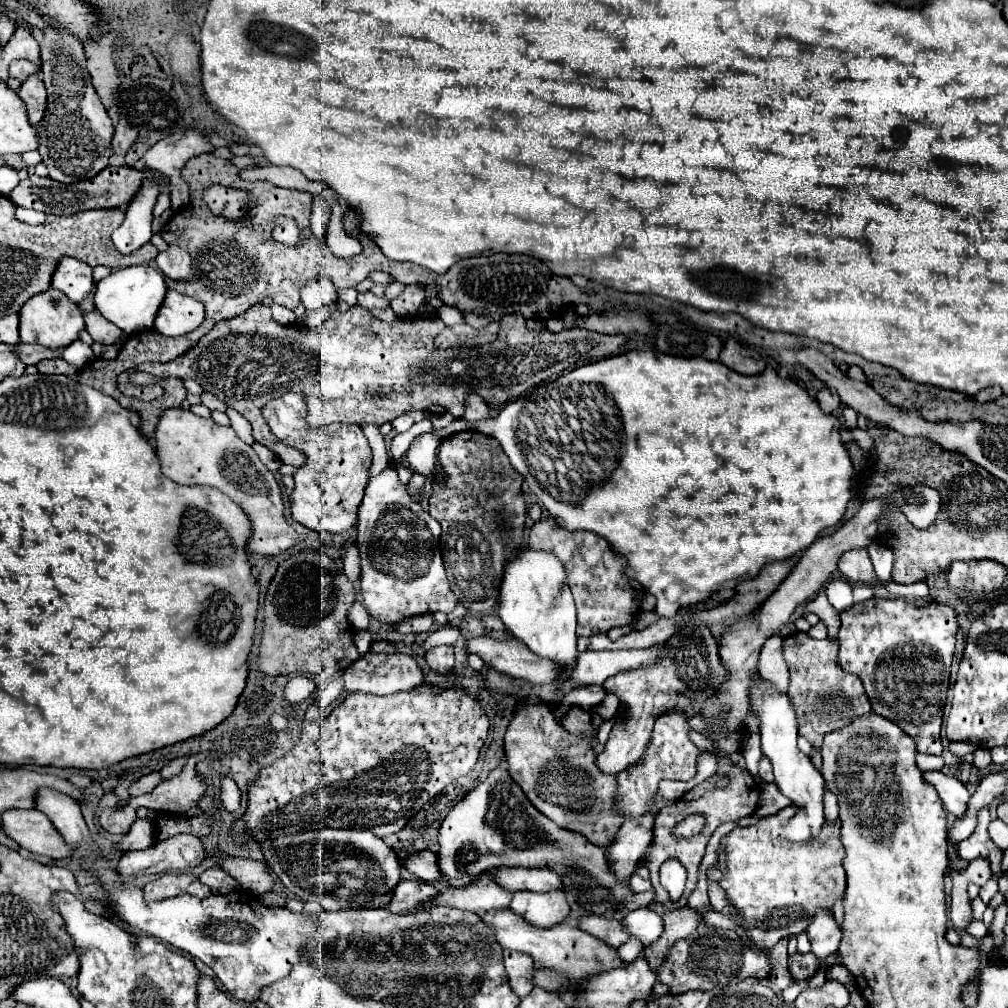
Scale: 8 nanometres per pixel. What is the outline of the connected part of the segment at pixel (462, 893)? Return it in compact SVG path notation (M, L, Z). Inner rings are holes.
M480 875L480 879L476 883L440 893L436 899L432 899L432 905L450 905L456 909L476 911L478 915L484 915L490 909L508 907L510 901L512 901L510 891L492 883L490 875Z

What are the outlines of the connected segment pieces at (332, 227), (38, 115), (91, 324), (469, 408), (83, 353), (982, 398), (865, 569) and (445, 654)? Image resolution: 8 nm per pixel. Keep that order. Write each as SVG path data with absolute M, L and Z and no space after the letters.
M334 203L334 207L330 209L330 221L328 221L328 247L334 255L352 257L362 253L362 245L358 239L352 239L344 233L342 215L344 215L344 209L338 203Z
M30 75L22 87L18 89L18 95L28 107L28 117L32 125L38 125L46 111L46 87L38 75Z
M96 311L84 315L84 321L86 321L88 333L90 333L92 339L98 341L98 343L114 345L114 343L118 343L118 341L122 339L122 335L124 335L116 325L112 325L108 319L104 319L102 315L98 315Z
M466 393L466 411L464 411L464 419L468 421L478 421L478 419L486 419L488 415L488 405L484 403L484 399L476 393Z
M77 341L72 343L70 347L66 347L66 351L64 351L64 361L72 363L76 367L84 367L94 359L92 348L89 348L87 344L77 344Z
M988 387L988 389L980 391L980 393L976 393L974 399L976 399L978 403L986 403L986 401L994 401L994 399L998 399L1000 395L1002 395L1002 389L1000 389L1000 387Z
M854 549L854 551L848 551L846 555L842 555L838 561L838 569L852 583L874 585L878 581L866 549Z
M438 645L426 651L426 663L432 671L446 675L454 667L454 647L452 645Z

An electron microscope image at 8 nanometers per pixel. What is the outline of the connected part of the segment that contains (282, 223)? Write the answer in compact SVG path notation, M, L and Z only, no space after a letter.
M278 219L274 225L274 239L284 245L296 245L300 239L300 229L294 219Z

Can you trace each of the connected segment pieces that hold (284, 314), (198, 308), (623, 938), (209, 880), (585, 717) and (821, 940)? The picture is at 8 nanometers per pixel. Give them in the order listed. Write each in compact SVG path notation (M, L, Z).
M272 305L270 307L272 309L272 317L278 321L278 323L282 323L282 325L294 325L296 323L296 315L290 311L290 309L286 309L286 307L282 307L282 305Z
M174 289L166 297L154 319L154 329L166 337L178 337L194 331L204 321L204 305Z
M588 915L580 919L580 929L588 931L590 935L610 943L612 947L620 947L630 939L630 933L624 929L620 919L608 919L604 915Z
M208 869L200 875L200 881L212 889L212 893L230 893L238 887L238 883L222 869Z
M572 705L568 709L568 713L560 719L560 725L568 731L568 733L576 733L576 735L582 735L582 733L588 733L592 729L590 725L590 713L578 705Z
M818 911L810 927L806 929L808 941L812 945L812 953L818 959L826 959L838 951L842 931L838 929L838 923L834 921L834 915L830 911Z

